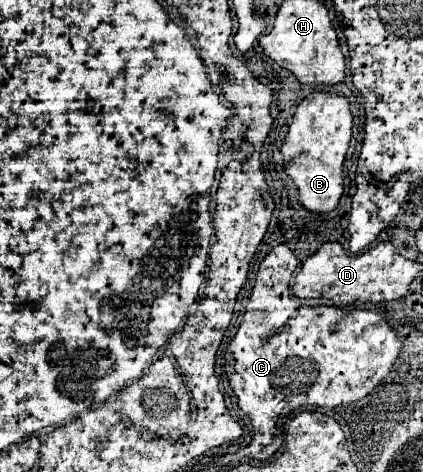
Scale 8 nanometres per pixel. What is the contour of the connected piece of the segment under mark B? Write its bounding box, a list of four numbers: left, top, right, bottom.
[282,91,352,213]

